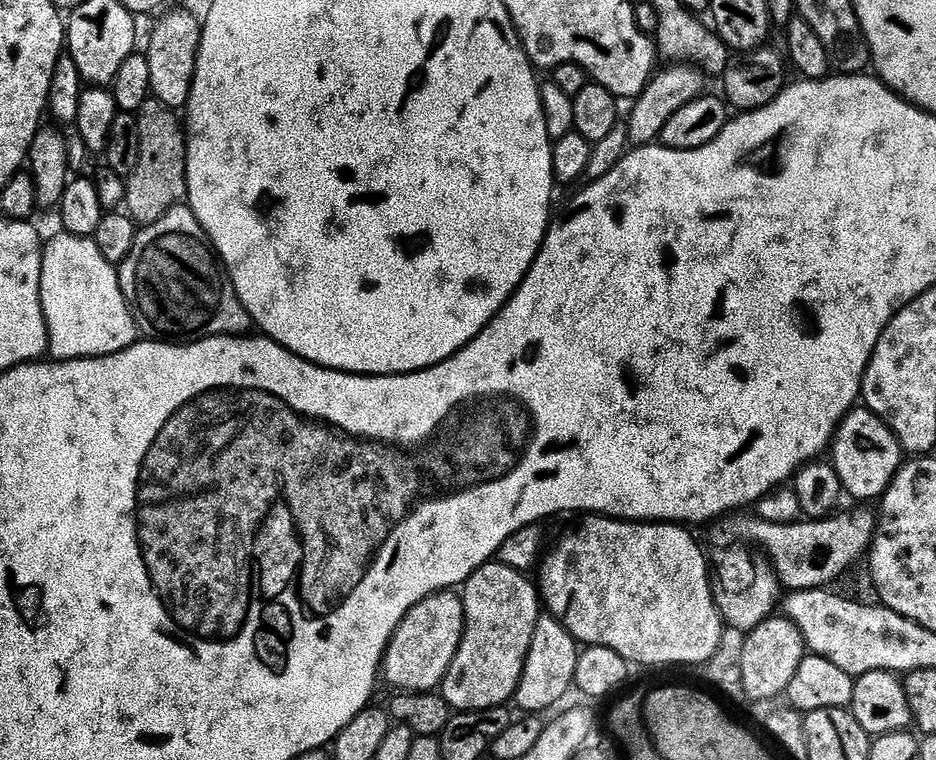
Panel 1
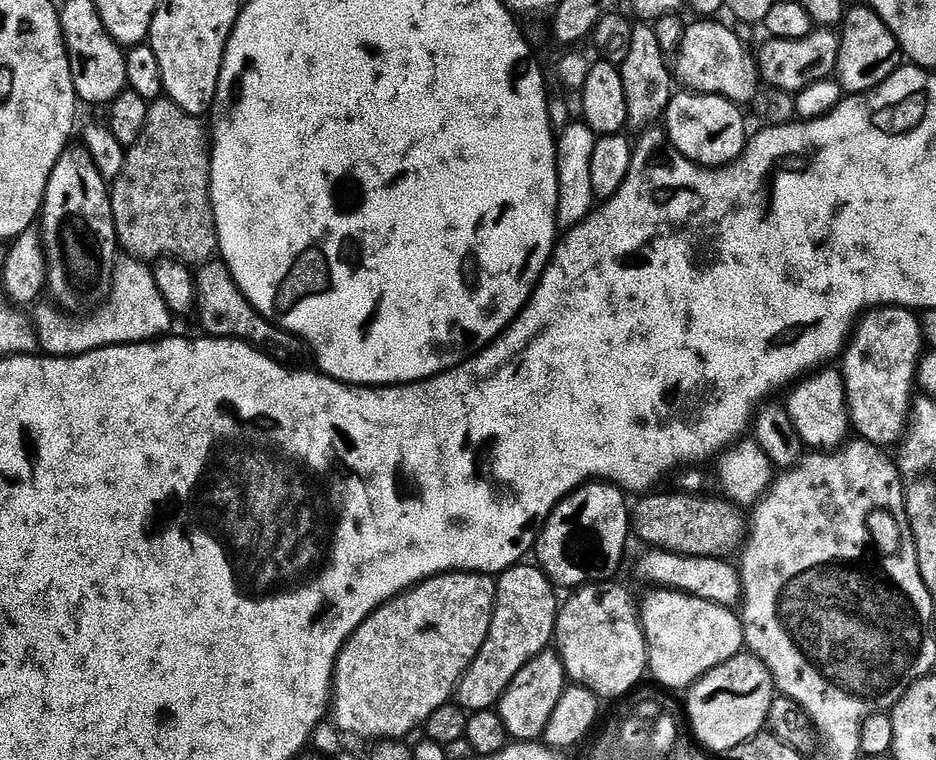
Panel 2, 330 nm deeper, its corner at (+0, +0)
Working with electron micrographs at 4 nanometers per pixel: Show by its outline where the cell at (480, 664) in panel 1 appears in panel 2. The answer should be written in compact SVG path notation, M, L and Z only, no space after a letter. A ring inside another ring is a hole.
M532 562L515 564L513 568L499 573L490 634L486 634L482 650L478 650L454 693L455 703L465 712L471 714L495 709L510 682L514 682L518 670L522 670L522 666L526 666L553 643L558 615L555 591L557 589L552 581Z

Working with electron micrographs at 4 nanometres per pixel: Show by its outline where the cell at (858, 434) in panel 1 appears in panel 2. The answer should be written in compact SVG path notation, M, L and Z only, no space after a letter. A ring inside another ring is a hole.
M824 368L803 379L786 403L786 411L794 422L799 436L813 451L837 451L843 447L851 433L851 413L848 410L847 392L841 371Z

